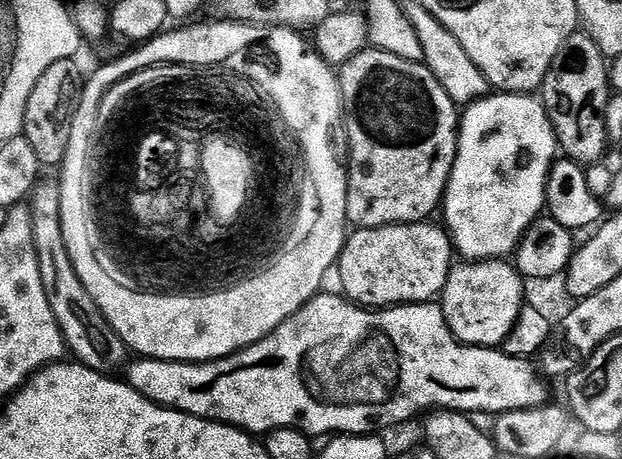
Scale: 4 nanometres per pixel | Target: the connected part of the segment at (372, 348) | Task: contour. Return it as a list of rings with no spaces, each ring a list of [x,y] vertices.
[[[317,294],[269,336],[232,356],[202,364],[136,358],[126,382],[150,402],[185,412],[187,416],[228,424],[249,434],[296,428],[312,438],[329,434],[376,434],[395,424],[415,421],[419,412],[429,410],[499,414],[519,408],[539,408],[549,399],[543,382],[536,377],[527,359],[508,356],[499,347],[477,348],[460,343],[448,329],[439,303],[402,304],[373,310],[354,304],[340,294],[324,295]]]

